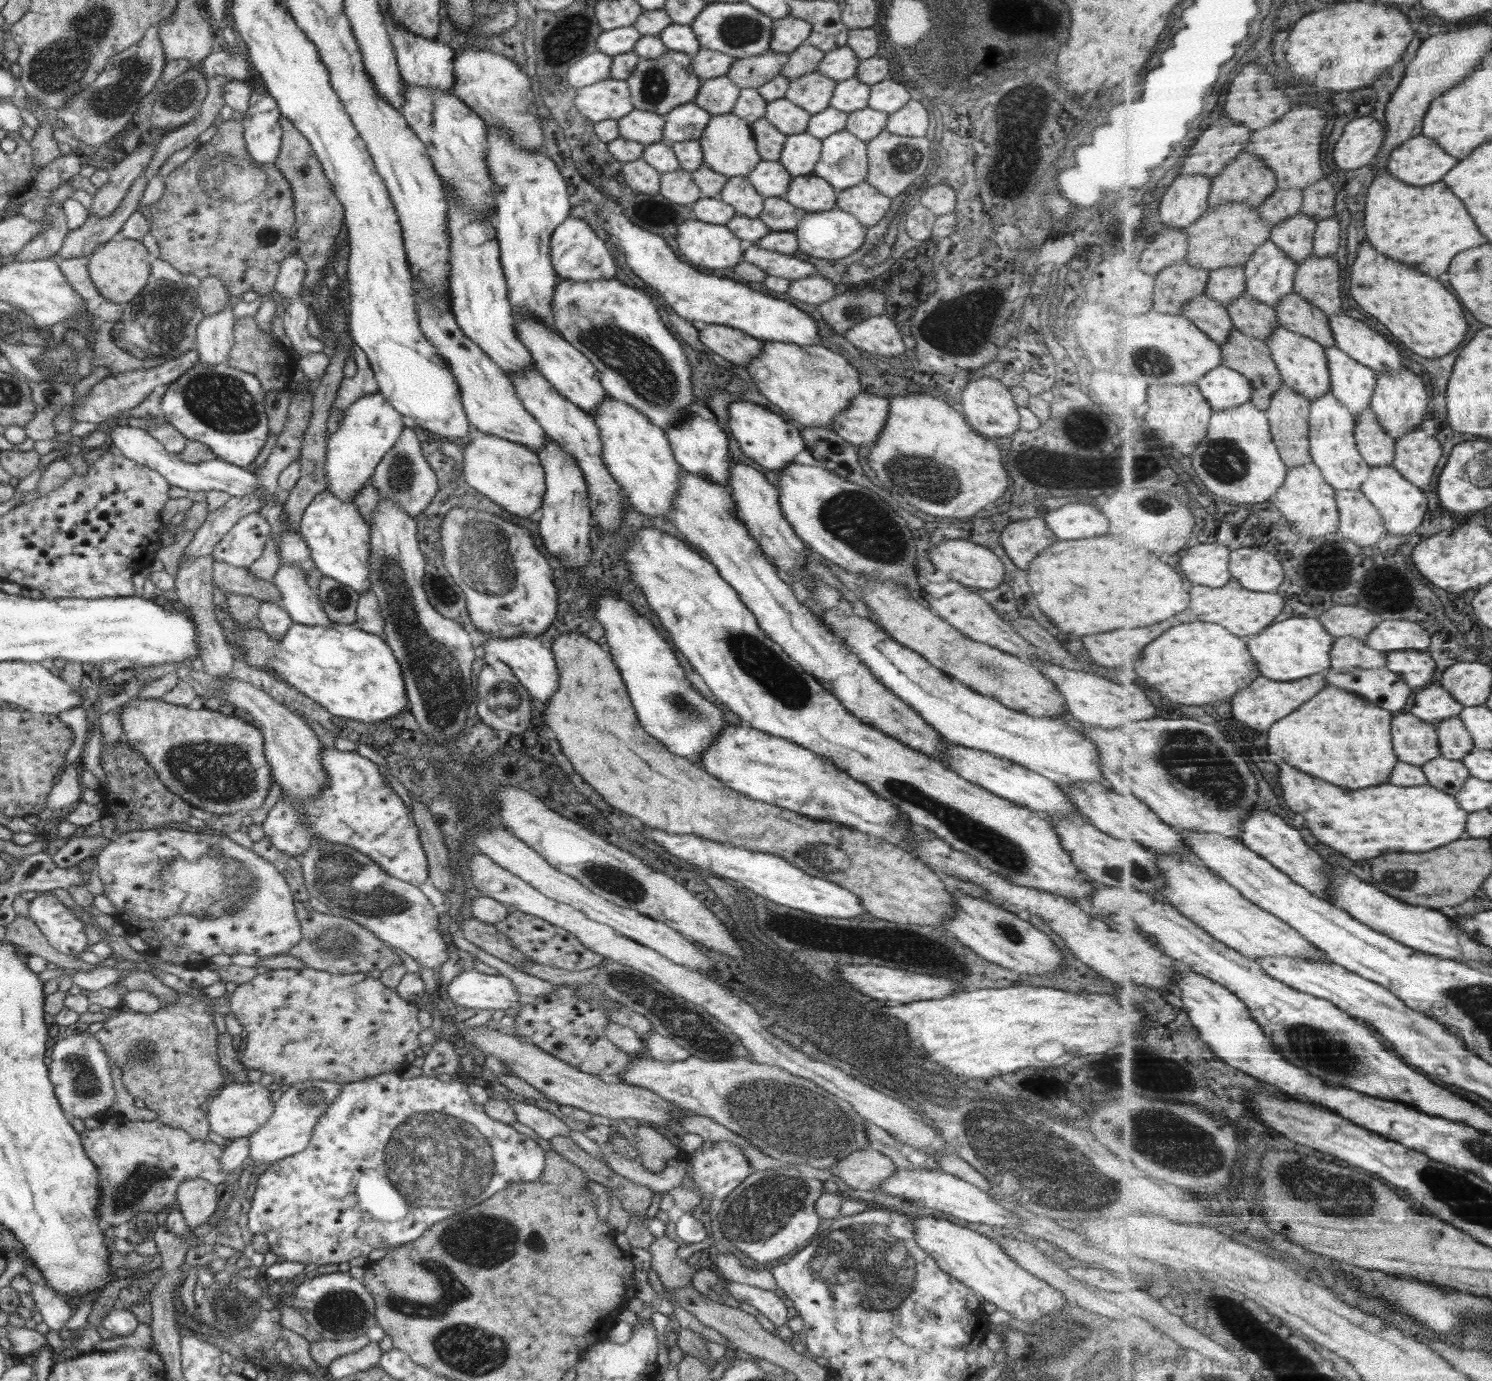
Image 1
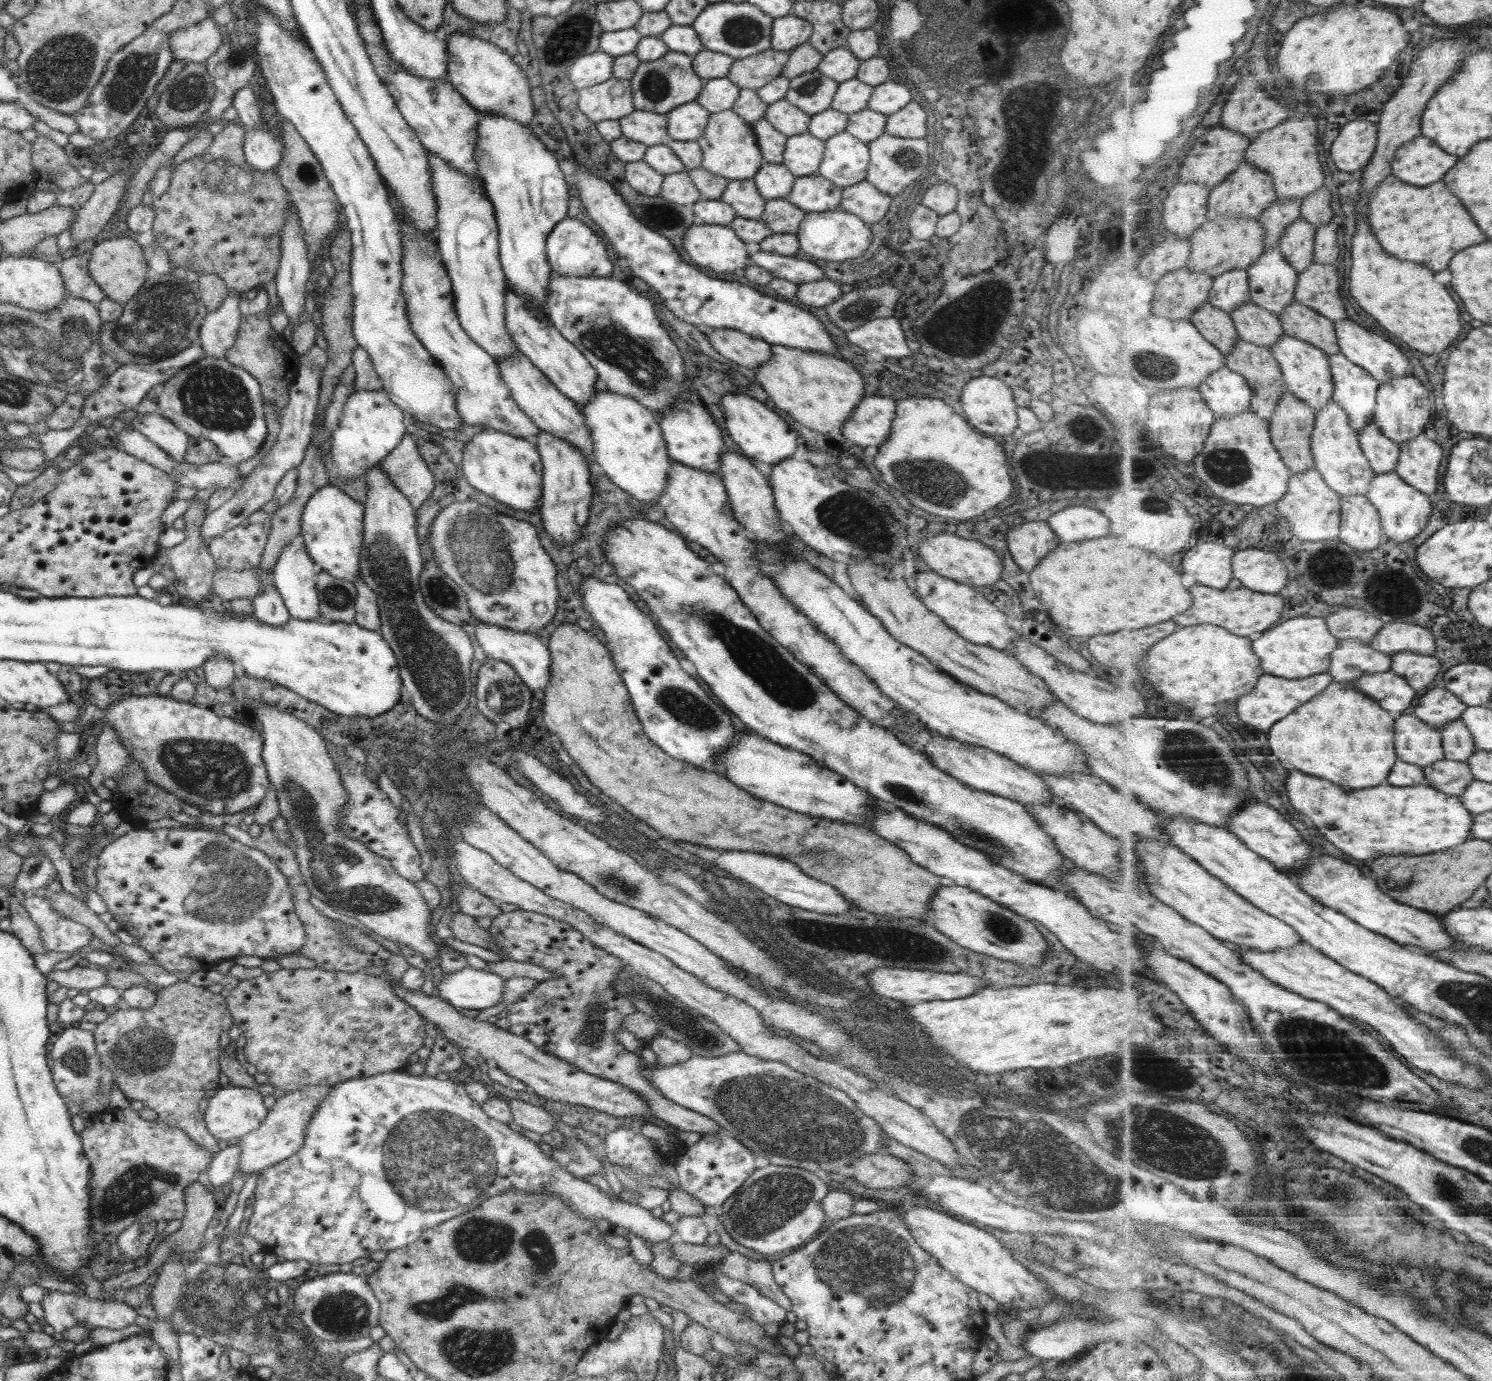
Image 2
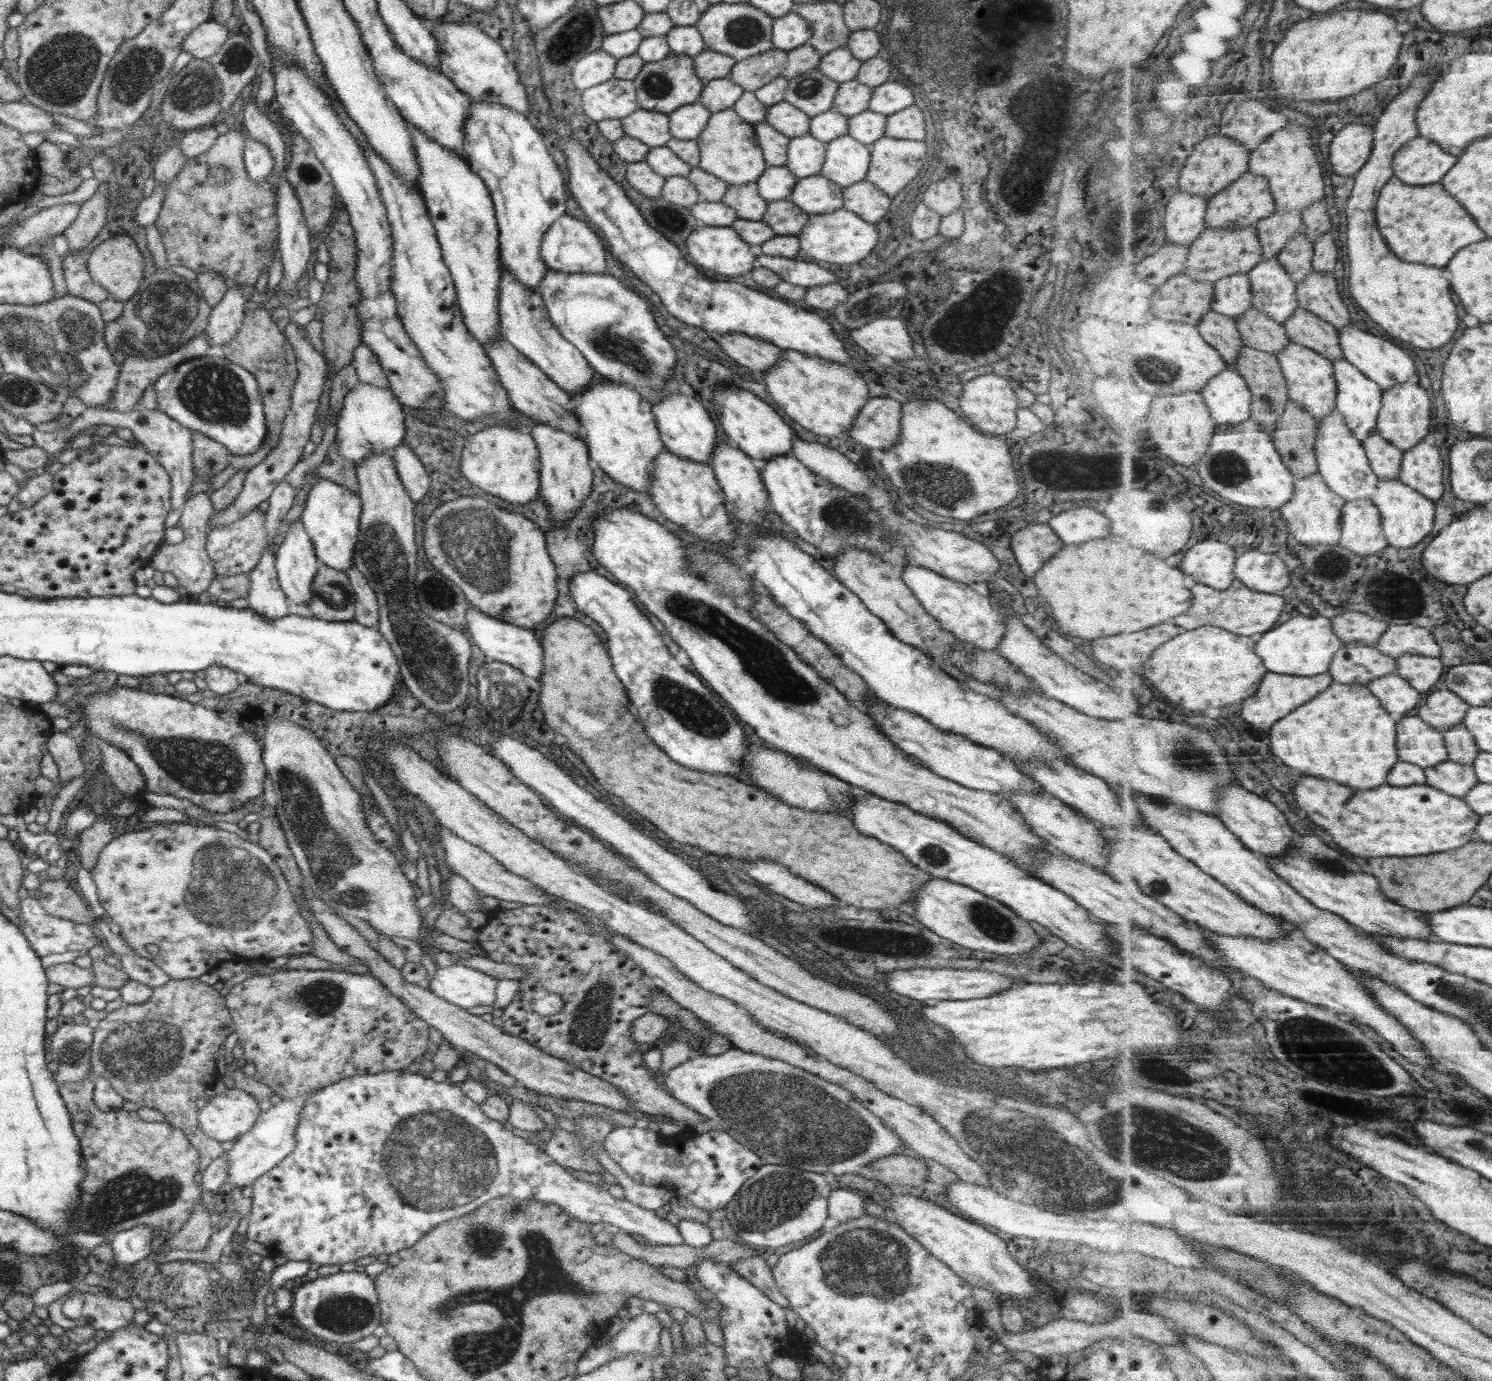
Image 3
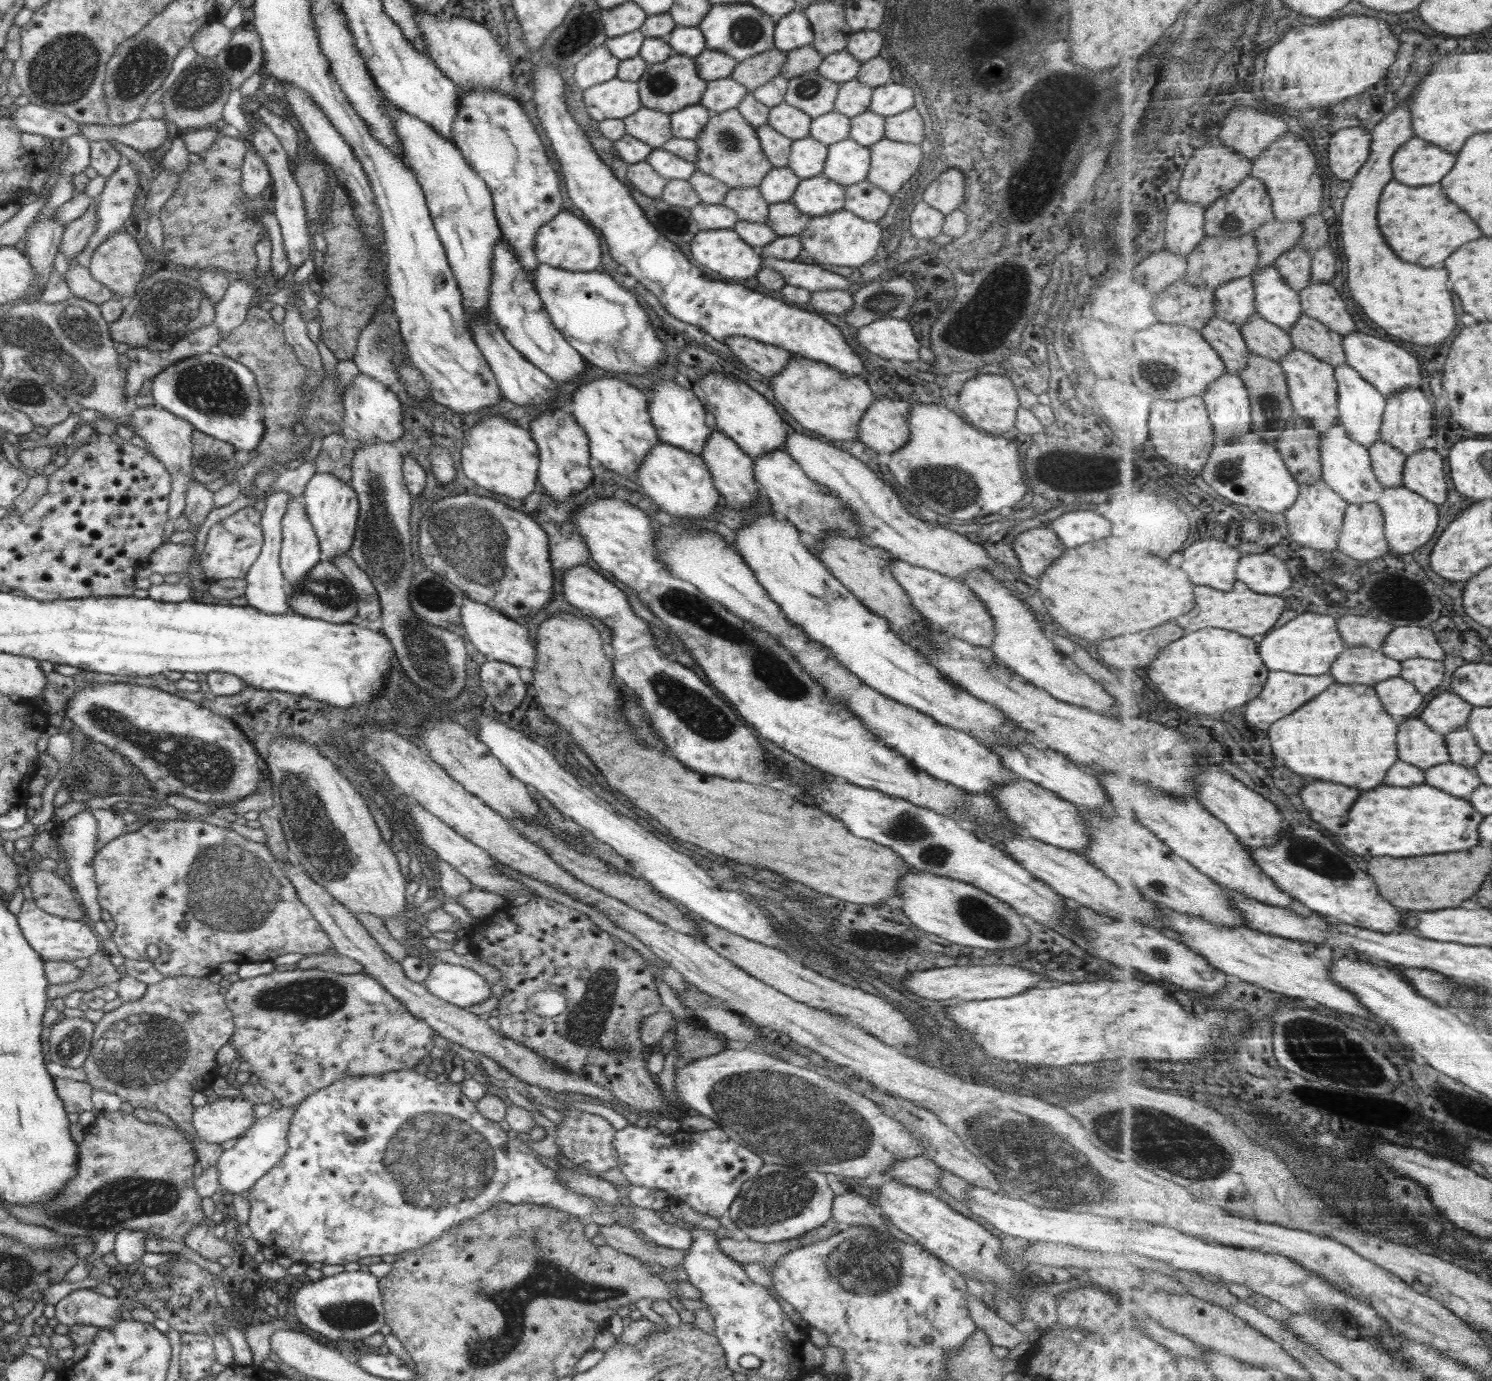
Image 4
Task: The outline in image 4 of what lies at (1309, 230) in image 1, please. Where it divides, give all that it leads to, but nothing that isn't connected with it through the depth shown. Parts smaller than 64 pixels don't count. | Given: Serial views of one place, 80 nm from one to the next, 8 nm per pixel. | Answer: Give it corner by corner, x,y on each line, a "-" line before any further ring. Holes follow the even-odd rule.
1296,246
1285,252
1275,262
1285,279
1298,292
1307,289
1313,281
1314,254
1304,247

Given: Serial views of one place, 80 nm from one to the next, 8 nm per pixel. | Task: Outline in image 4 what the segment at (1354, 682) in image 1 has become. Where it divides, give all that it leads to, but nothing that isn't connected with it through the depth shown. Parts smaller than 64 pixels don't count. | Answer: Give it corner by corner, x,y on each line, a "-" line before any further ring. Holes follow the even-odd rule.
1401,676
1379,682
1375,688
1387,711
1395,716
1400,725
1426,702
1426,696
1416,688
1416,685

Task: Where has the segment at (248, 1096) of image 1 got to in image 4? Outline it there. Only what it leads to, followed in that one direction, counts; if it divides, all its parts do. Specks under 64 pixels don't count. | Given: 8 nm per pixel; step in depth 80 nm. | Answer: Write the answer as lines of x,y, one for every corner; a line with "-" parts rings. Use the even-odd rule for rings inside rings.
220,1097
212,1104
194,1108
192,1122
202,1141
221,1145
241,1137
255,1119
254,1106
244,1097

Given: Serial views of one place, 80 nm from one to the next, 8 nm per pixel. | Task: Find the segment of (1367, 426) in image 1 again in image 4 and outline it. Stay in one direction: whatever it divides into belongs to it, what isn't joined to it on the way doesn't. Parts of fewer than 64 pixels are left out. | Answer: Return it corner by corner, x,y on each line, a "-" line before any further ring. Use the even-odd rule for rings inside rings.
1383,438
1369,448
1380,482
1386,488
1404,485
1404,473
1409,456

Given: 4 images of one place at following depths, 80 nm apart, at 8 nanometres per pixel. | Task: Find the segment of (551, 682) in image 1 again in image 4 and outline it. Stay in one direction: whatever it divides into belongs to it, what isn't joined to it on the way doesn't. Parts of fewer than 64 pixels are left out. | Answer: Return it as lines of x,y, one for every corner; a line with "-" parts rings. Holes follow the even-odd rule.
464,598
460,609
462,628
467,632
468,638
474,648
478,649
488,661
500,661
515,667
524,666
533,670
537,650
535,643
530,639
526,626
502,615
496,609
478,603
470,598

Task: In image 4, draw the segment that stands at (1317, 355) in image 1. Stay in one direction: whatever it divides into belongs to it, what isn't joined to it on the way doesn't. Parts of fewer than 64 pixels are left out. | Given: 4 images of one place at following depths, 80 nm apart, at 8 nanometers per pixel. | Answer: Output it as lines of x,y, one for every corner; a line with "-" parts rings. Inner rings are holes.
1298,347
1280,363
1287,372
1291,385
1291,399
1296,413
1302,418
1311,420
1315,427
1322,432
1322,435
1341,422
1339,381
1335,365

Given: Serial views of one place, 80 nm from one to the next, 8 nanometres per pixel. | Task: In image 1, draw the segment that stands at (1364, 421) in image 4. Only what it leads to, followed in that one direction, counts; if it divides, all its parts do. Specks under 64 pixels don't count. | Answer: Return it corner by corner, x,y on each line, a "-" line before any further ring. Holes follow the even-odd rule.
1336,345
1327,349
1327,355
1335,395
1360,418
1367,408
1372,407
1379,374

